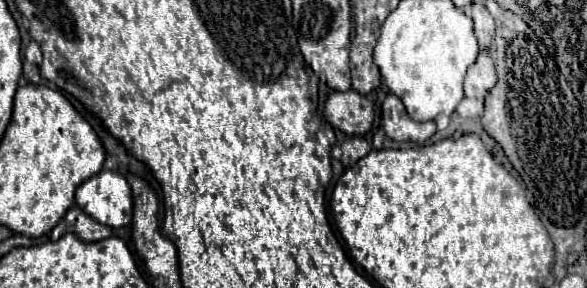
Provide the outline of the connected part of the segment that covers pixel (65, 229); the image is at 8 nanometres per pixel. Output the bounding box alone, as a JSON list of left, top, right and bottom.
[52,207,112,241]

